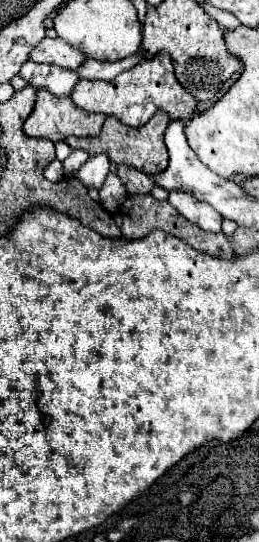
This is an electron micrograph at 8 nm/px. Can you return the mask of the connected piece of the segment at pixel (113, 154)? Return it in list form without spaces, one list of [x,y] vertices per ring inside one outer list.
[[[158,110],[150,118],[150,122],[146,122],[140,128],[128,128],[118,118],[108,116],[102,132],[98,136],[94,136],[94,138],[70,136],[64,142],[72,148],[86,150],[90,156],[96,156],[98,152],[106,152],[110,156],[112,164],[130,164],[144,174],[158,174],[158,172],[164,172],[166,166],[168,166],[168,152],[166,152],[166,144],[164,144],[164,130],[166,130],[168,122],[170,122],[170,116],[164,110]]]

